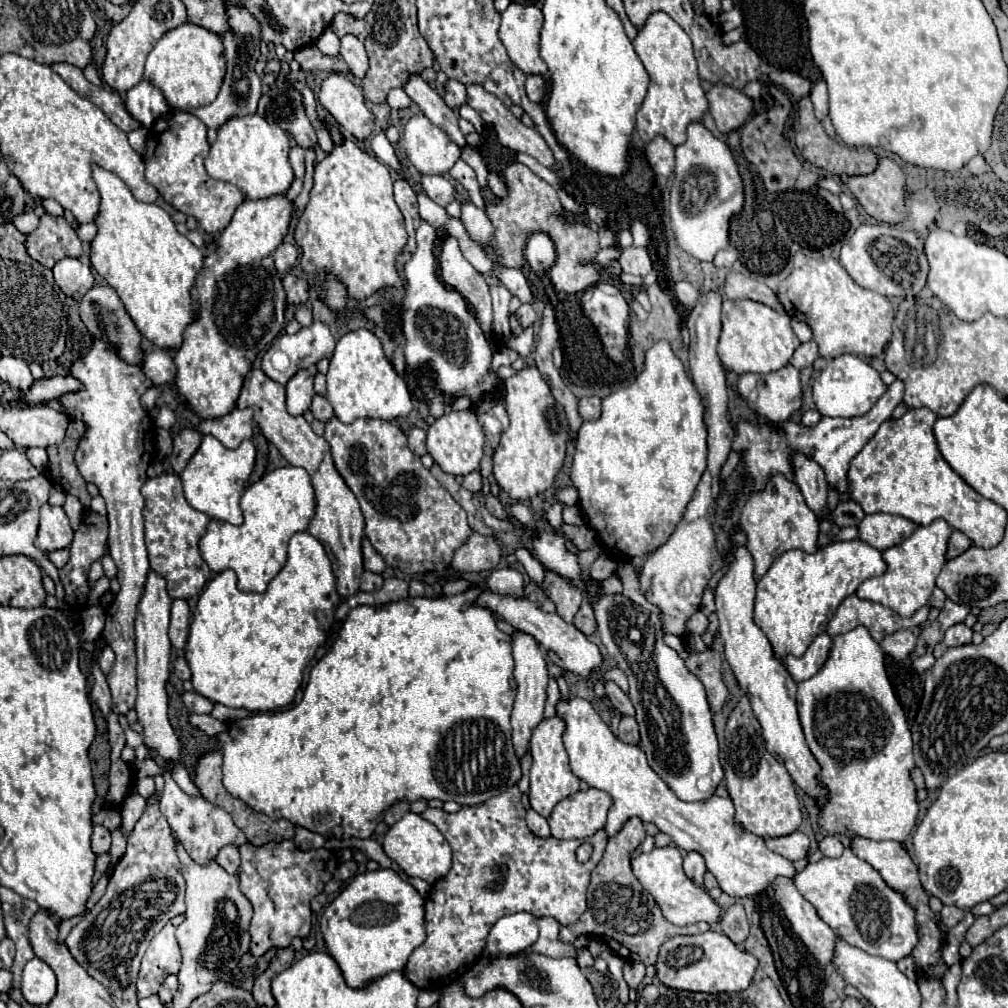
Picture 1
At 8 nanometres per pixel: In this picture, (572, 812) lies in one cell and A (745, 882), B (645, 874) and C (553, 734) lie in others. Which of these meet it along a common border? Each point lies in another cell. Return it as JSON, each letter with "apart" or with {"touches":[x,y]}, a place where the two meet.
{"A":{"touches":[610,804]},"B":"apart","C":{"touches":[560,800]}}

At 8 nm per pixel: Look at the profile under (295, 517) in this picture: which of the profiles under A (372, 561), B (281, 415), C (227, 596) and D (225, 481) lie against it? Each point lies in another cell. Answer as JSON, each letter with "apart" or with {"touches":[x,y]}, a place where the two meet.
{"A":"apart","B":{"touches":[312,487]},"C":{"touches":[271,579]},"D":{"touches":[240,509]}}

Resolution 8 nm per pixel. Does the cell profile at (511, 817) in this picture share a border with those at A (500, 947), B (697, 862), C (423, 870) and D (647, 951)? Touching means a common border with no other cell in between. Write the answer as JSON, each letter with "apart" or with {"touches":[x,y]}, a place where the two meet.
{"A":{"touches":[501,917]},"B":"apart","C":{"touches":[446,841]},"D":{"touches":[589,881]}}

